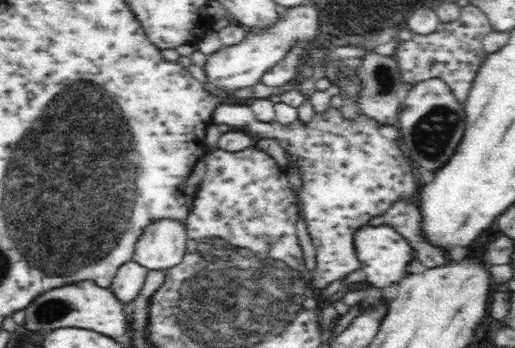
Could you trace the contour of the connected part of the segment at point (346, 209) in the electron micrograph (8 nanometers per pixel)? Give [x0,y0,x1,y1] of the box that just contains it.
[210,103,420,290]

